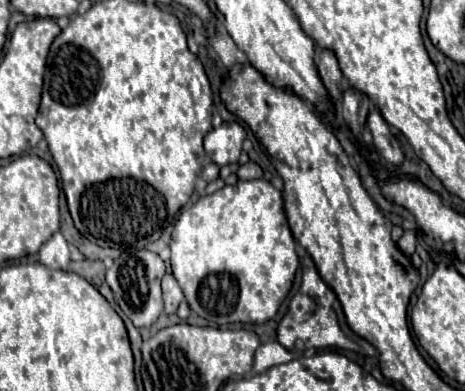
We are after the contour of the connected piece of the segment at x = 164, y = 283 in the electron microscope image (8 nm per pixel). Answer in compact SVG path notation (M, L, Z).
M167 272L161 280L161 288L163 288L163 302L165 302L165 312L173 314L177 312L177 306L183 300L183 292L175 280L175 276L171 272Z

